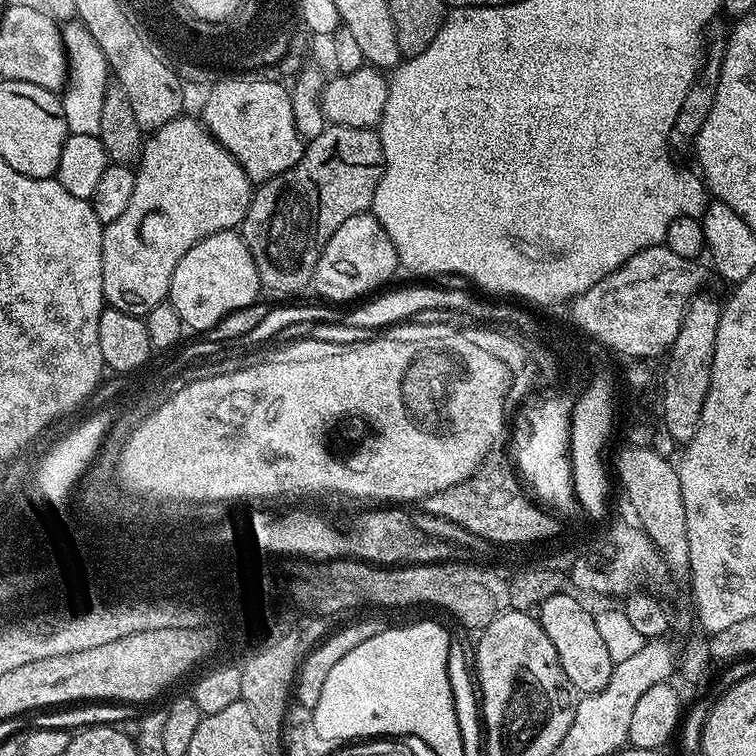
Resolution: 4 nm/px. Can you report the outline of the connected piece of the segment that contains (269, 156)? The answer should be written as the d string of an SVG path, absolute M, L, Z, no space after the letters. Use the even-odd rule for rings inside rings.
M218 80L202 104L207 111L208 131L244 167L249 180L283 177L299 162L306 147L295 128L289 89L272 80Z

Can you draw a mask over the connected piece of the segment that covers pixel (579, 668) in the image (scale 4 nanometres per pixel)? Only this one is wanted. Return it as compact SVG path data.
M558 592L541 601L538 619L550 642L554 642L554 650L558 650L558 658L562 662L562 670L566 670L566 678L570 678L577 693L587 694L604 689L606 682L610 682L614 665L610 650L606 650L606 645L598 635L595 615L591 611L588 613L583 606L585 607L577 597Z

